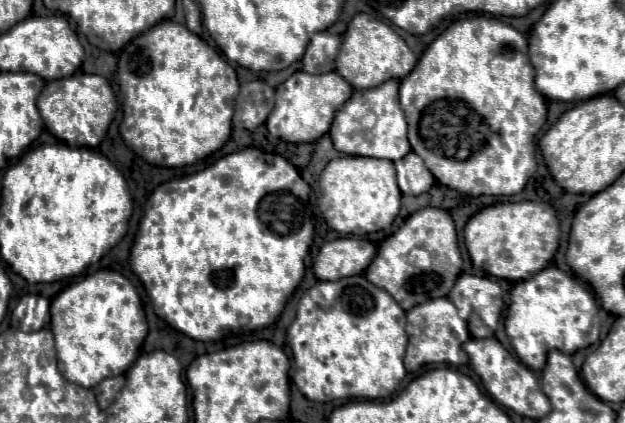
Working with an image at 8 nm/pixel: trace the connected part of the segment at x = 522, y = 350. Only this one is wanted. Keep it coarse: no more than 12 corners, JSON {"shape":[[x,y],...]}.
{"shape":[[548,266],[513,284],[504,326],[518,358],[590,344],[594,296]]}

